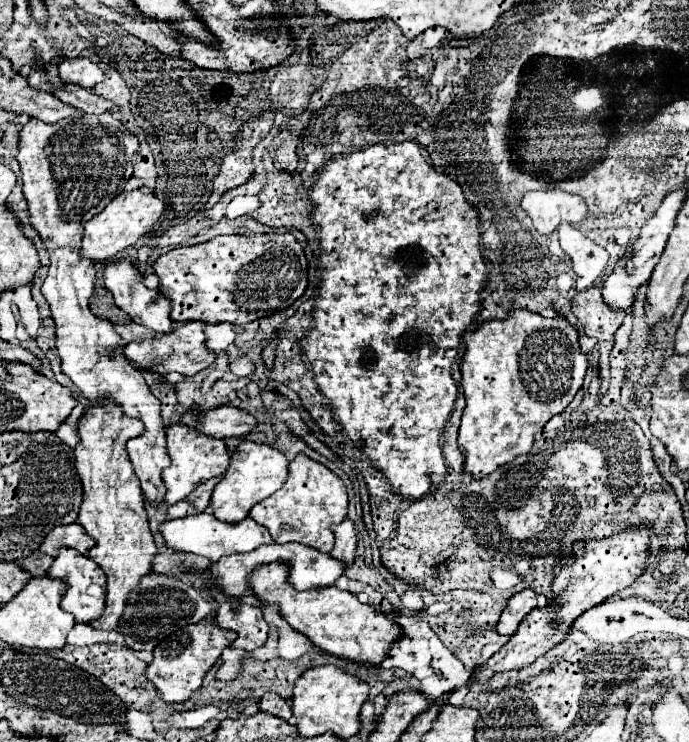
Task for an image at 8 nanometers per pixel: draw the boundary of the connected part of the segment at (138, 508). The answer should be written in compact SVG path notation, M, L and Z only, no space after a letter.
M114 402L92 404L78 420L80 444L74 448L74 460L84 486L84 502L80 506L78 522L84 526L88 536L96 540L96 546L88 556L104 570L108 580L106 610L92 622L98 630L118 628L128 594L138 586L138 580L152 570L152 560L156 556L156 544L148 528L140 482L126 454L126 442L142 434L142 430L142 422L122 414L122 408L114 406Z

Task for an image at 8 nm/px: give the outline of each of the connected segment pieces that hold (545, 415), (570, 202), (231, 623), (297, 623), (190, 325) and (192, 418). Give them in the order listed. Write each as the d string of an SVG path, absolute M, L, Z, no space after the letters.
M528 310L508 312L506 318L488 320L472 332L464 334L464 356L460 364L462 390L466 408L462 412L462 424L458 432L458 446L466 456L464 470L474 478L492 474L498 466L508 464L520 454L528 454L534 436L542 432L546 422L564 412L574 394L582 388L586 376L586 354L578 344L578 332L566 318L544 318Z
M564 190L526 192L520 206L528 212L540 234L554 232L562 222L578 224L586 218L584 198Z
M224 600L218 614L216 614L216 622L220 628L228 628L238 634L236 642L232 644L234 648L242 648L242 650L252 652L252 650L264 646L264 642L266 642L268 626L262 618L260 608L242 604L238 610L234 610L232 602Z
M282 562L256 566L248 578L252 592L268 604L276 604L280 616L300 634L308 636L318 648L334 654L338 658L378 664L388 656L390 646L400 638L402 630L388 616L376 612L370 604L362 604L354 594L340 590L336 586L330 588L310 588L298 592L288 582L289 567Z
M192 320L186 324L180 324L174 332L160 336L160 338L152 338L152 340L142 340L142 342L130 342L124 346L124 356L138 364L142 370L156 370L158 374L168 374L168 372L180 372L184 376L194 376L198 372L202 372L204 368L208 368L214 360L216 354L210 352L206 348L206 336L204 336L204 322L200 320Z
M220 406L214 410L206 410L206 414L202 418L198 418L196 414L192 414L192 410L188 410L182 416L182 422L206 436L220 438L220 440L244 438L258 424L252 414L248 414L240 408L234 408L234 406Z

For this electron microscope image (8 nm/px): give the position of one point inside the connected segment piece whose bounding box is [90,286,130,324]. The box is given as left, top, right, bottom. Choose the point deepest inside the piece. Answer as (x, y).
(101, 304)

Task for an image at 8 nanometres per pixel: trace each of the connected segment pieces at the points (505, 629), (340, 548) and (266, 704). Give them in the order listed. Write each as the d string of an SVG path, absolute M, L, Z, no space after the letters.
M524 588L520 592L516 592L514 596L510 596L506 608L500 614L498 620L498 634L508 634L512 636L518 628L518 624L524 620L524 616L536 608L536 592L530 588Z
M346 518L344 522L334 524L332 526L332 532L334 532L336 540L334 540L334 548L332 548L330 556L336 558L336 560L344 560L350 566L354 562L356 542L358 542L358 536L356 536L356 530L354 530L352 520Z
M266 692L260 700L260 710L262 712L268 712L272 716L278 716L278 718L284 718L284 720L290 720L292 718L292 710L290 710L290 704L280 698L278 694L272 694L272 692Z

